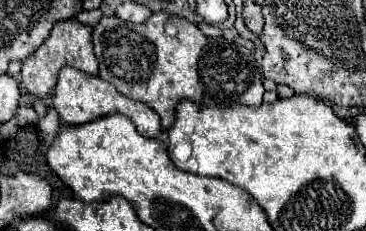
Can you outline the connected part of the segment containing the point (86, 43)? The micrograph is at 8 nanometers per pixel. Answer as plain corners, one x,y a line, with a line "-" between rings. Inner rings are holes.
58,20
54,24
50,36
46,38
46,42
22,62
20,78
22,78
24,88
38,98
46,98
48,94
52,94
52,88
56,84
56,74
62,66
74,66
82,72
98,74
98,62
92,52
92,36
90,34
92,34
92,28
86,24
80,24
78,20

